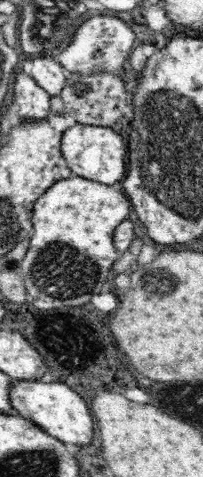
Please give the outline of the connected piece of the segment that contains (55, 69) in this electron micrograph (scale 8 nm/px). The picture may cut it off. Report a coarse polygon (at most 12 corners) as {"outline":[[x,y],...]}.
{"outline":[[54,56],[22,57],[19,69],[49,95],[68,71]]}

